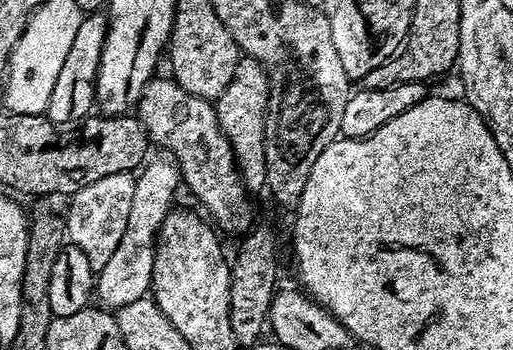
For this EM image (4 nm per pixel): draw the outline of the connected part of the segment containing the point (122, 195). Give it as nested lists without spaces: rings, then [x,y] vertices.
[[[129,174],[99,178],[99,182],[73,193],[68,201],[69,216],[64,217],[68,243],[86,252],[94,265],[106,264],[111,254],[115,254],[127,230],[127,218],[131,214],[131,198],[134,194],[135,180]]]

